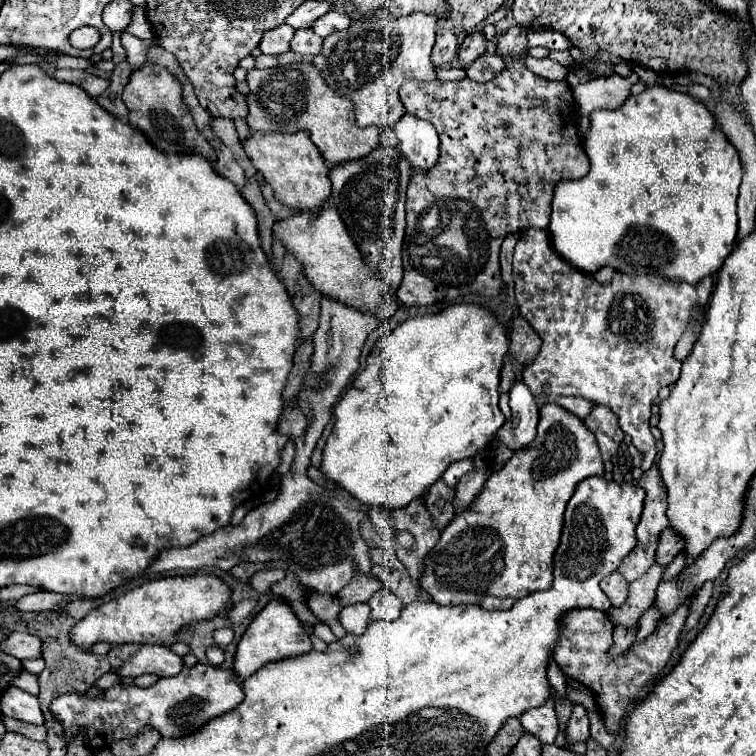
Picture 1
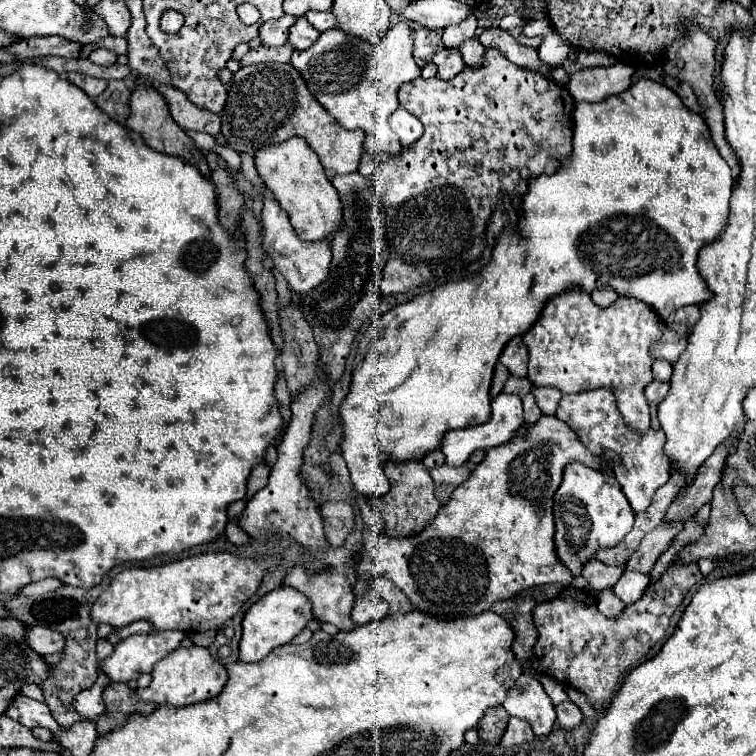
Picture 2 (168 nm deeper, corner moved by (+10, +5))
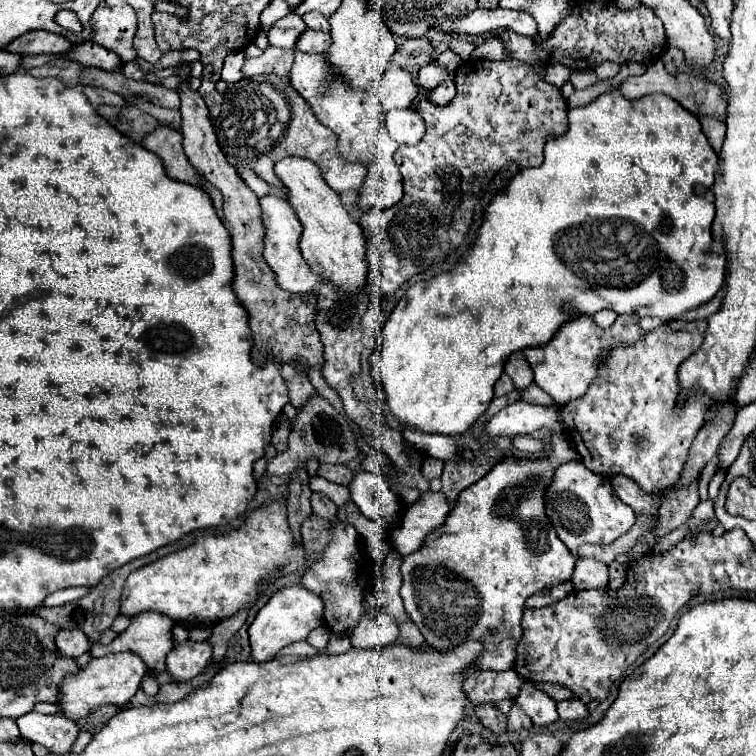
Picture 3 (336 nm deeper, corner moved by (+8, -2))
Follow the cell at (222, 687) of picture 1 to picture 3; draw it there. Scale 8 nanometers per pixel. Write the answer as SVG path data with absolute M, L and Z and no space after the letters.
M186 641L166 655L166 673L170 673L176 683L186 683L204 671L210 657L212 647L206 641Z

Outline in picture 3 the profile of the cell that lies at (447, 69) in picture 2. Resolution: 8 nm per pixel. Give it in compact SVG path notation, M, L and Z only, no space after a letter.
M448 75L448 79L444 83L440 83L432 93L430 99L438 105L446 105L452 97L456 95L456 85L454 85L454 75Z

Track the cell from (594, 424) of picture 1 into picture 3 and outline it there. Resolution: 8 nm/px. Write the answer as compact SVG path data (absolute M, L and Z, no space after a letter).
M668 321L646 333L644 341L638 341L632 347L616 347L608 365L604 365L604 373L590 385L588 393L560 407L564 431L572 437L576 451L590 471L604 473L604 469L610 469L612 473L622 473L636 481L644 493L660 493L678 481L682 465L688 459L688 449L704 425L704 413L712 401L706 395L696 393L688 397L680 411L676 411L674 407L680 393L676 371L678 365L696 351L696 345L702 343L704 331L706 321Z

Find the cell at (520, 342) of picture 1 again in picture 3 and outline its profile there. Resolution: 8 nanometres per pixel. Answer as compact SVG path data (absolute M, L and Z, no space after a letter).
M522 351L510 355L504 371L510 375L510 379L514 381L514 387L518 391L526 389L534 381L534 373L532 373L532 369L530 369L530 365L528 365L528 361L526 361L526 357L524 357Z

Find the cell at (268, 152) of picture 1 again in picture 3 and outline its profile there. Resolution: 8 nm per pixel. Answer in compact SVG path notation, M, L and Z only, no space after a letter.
M304 157L282 159L274 165L274 173L286 187L288 191L286 201L296 211L304 227L300 237L302 257L314 269L314 273L322 275L322 279L340 285L346 293L354 293L360 285L364 285L368 277L366 241L362 227L344 209L340 195L322 181L318 165L312 165L310 159Z

